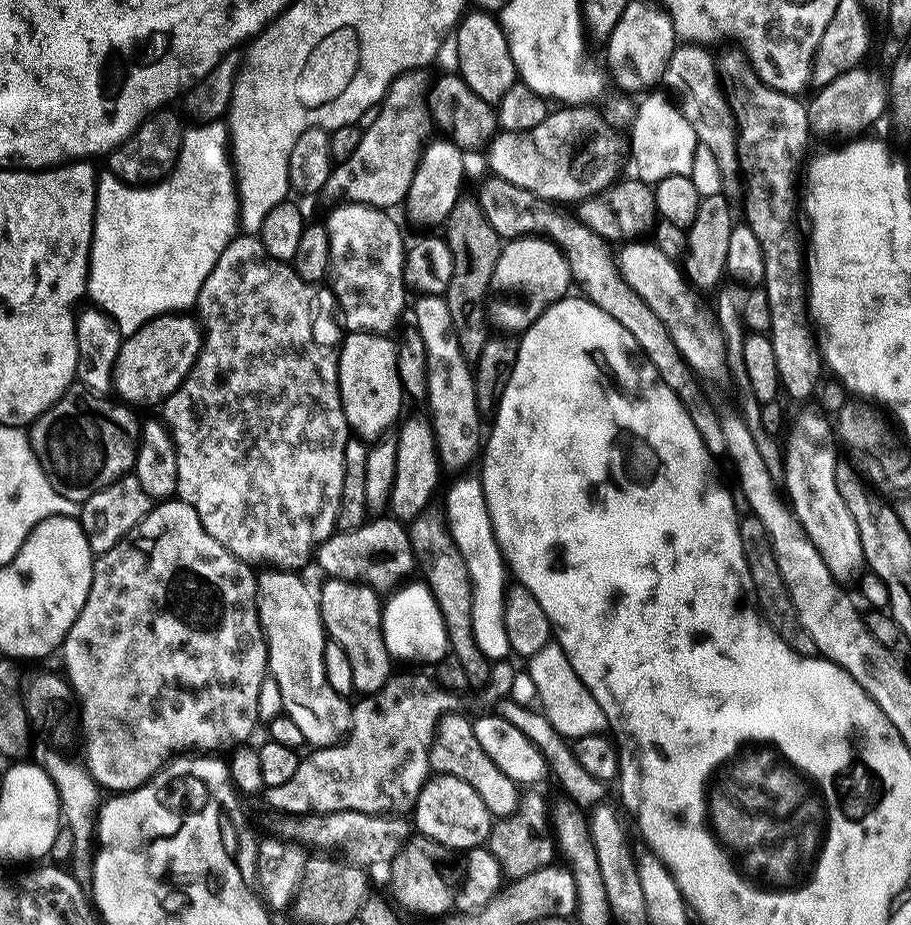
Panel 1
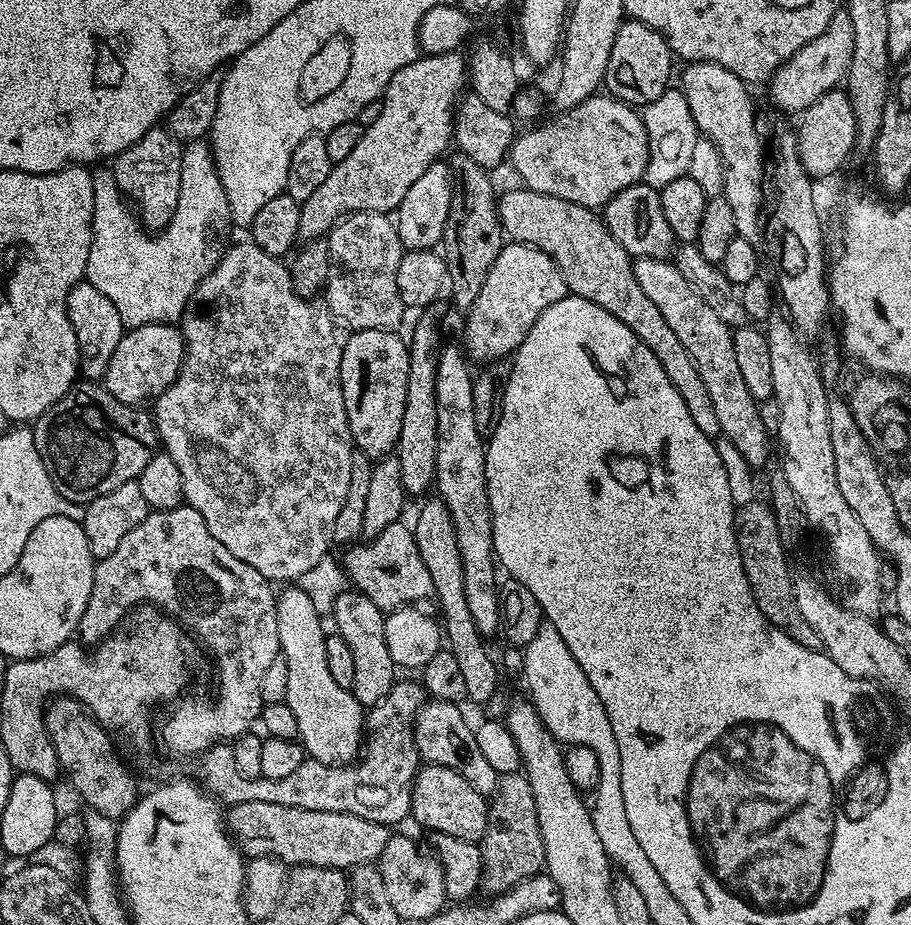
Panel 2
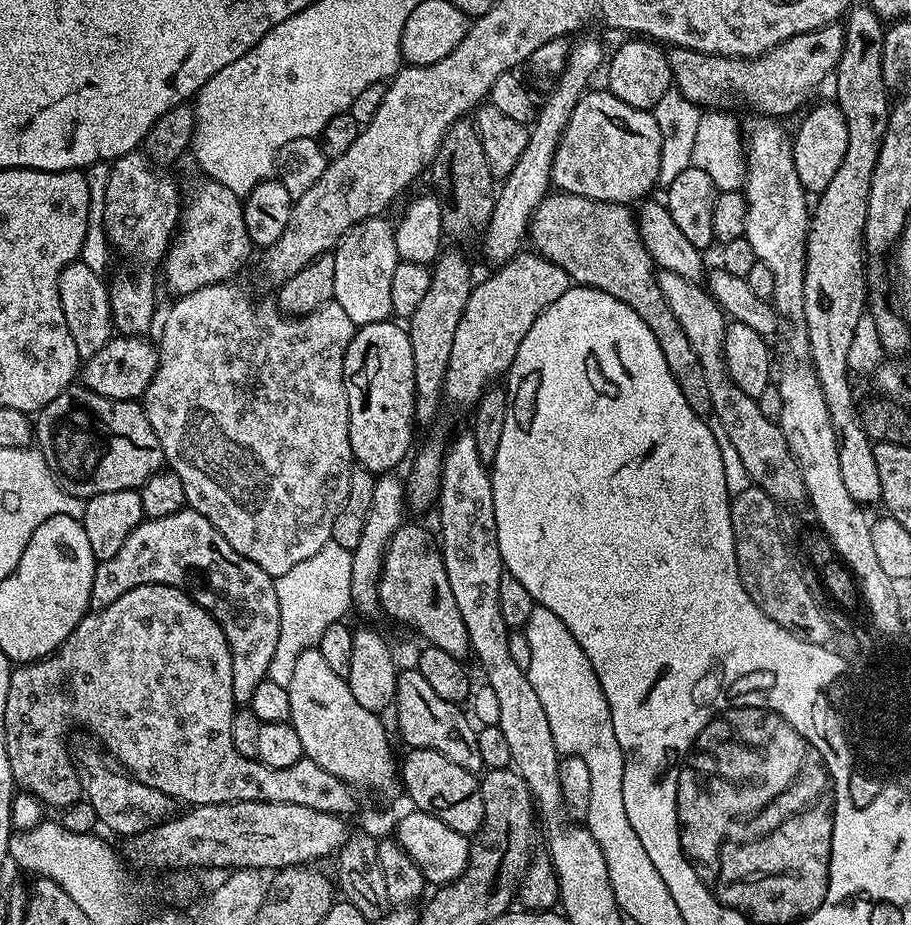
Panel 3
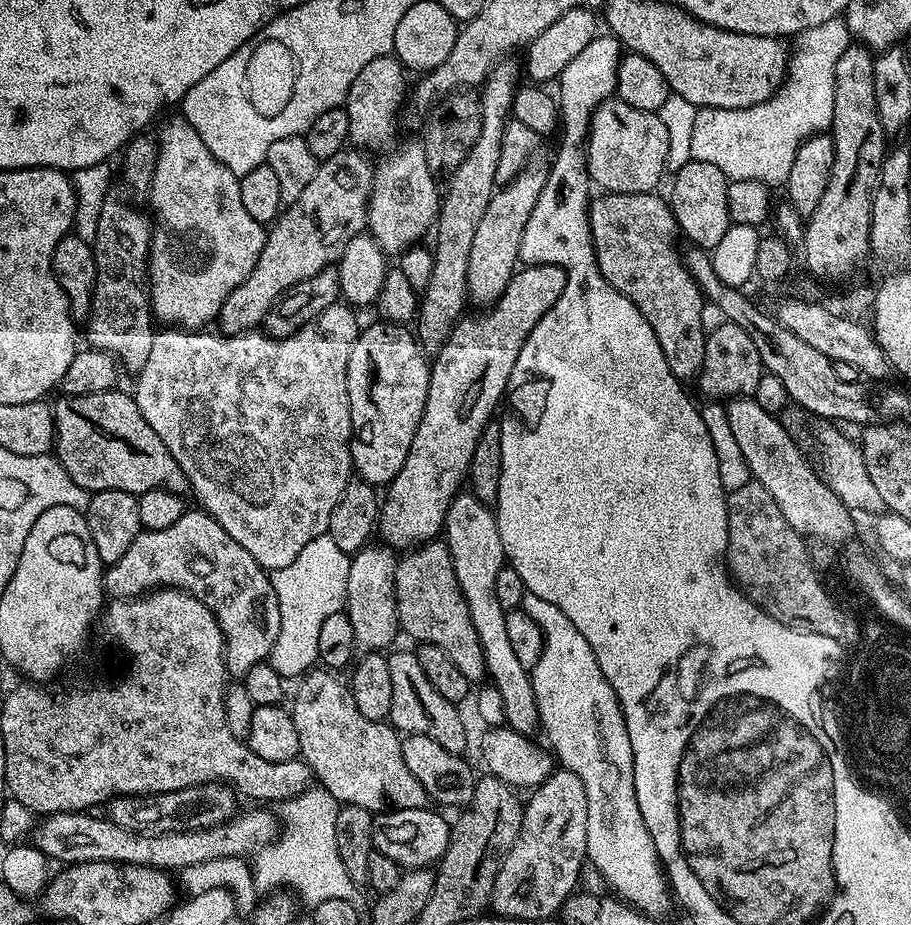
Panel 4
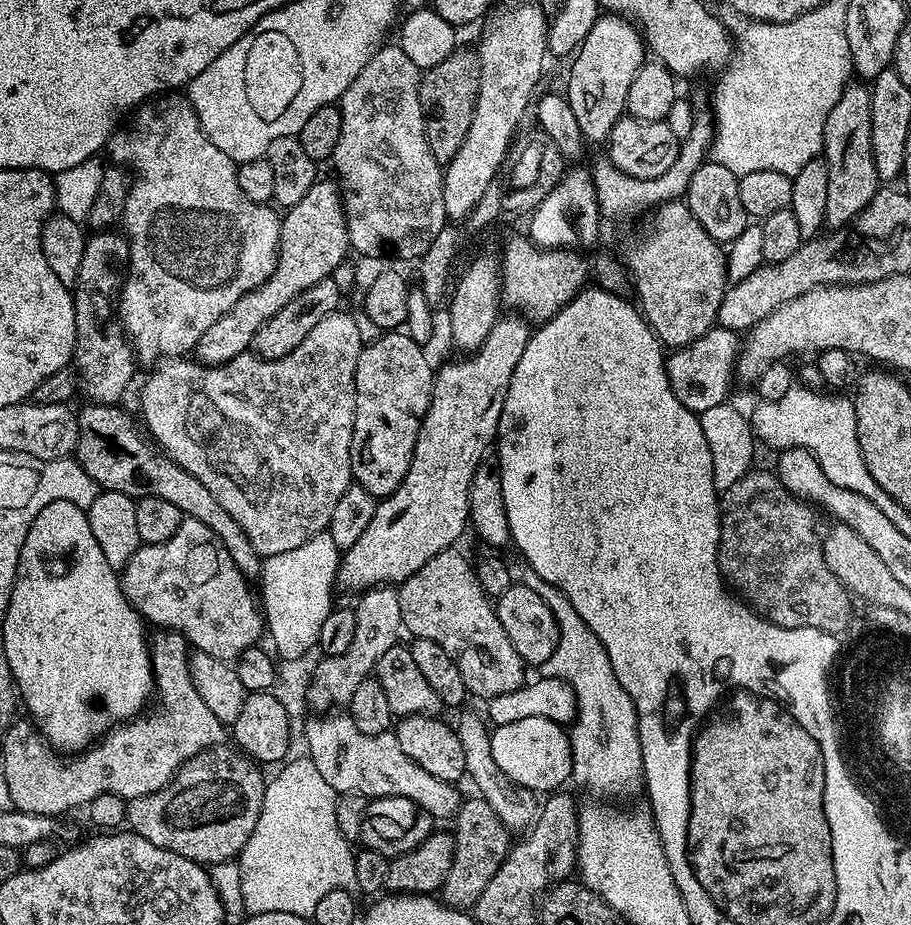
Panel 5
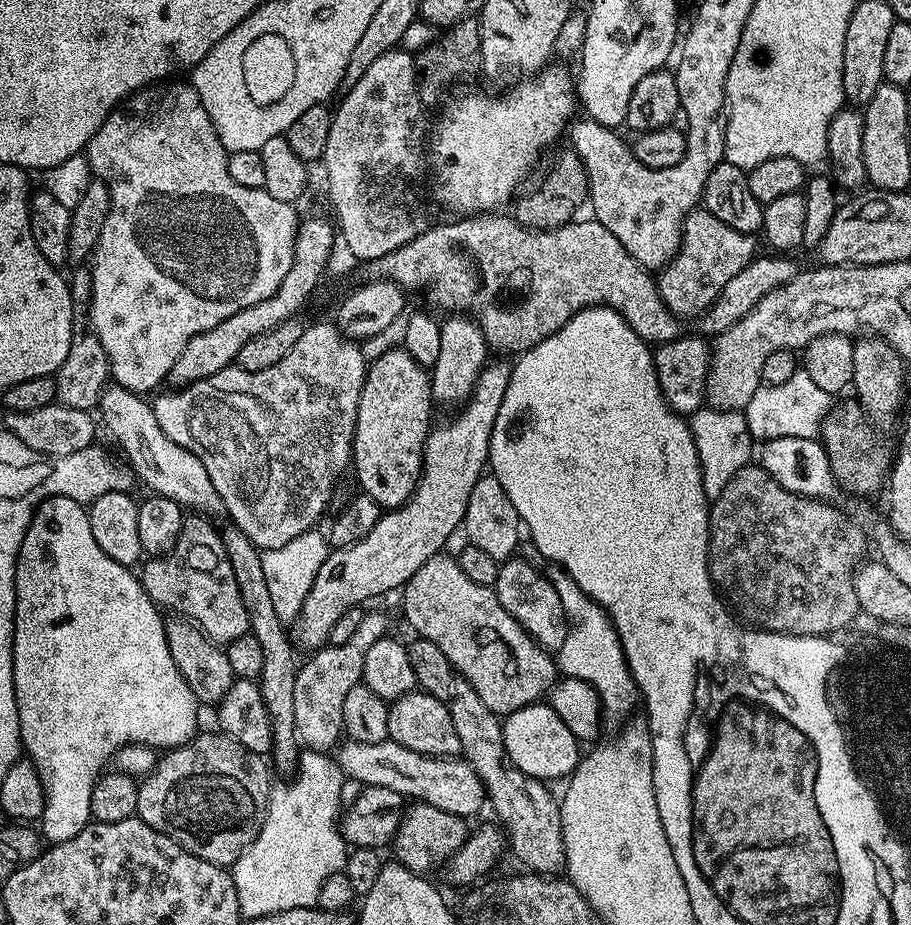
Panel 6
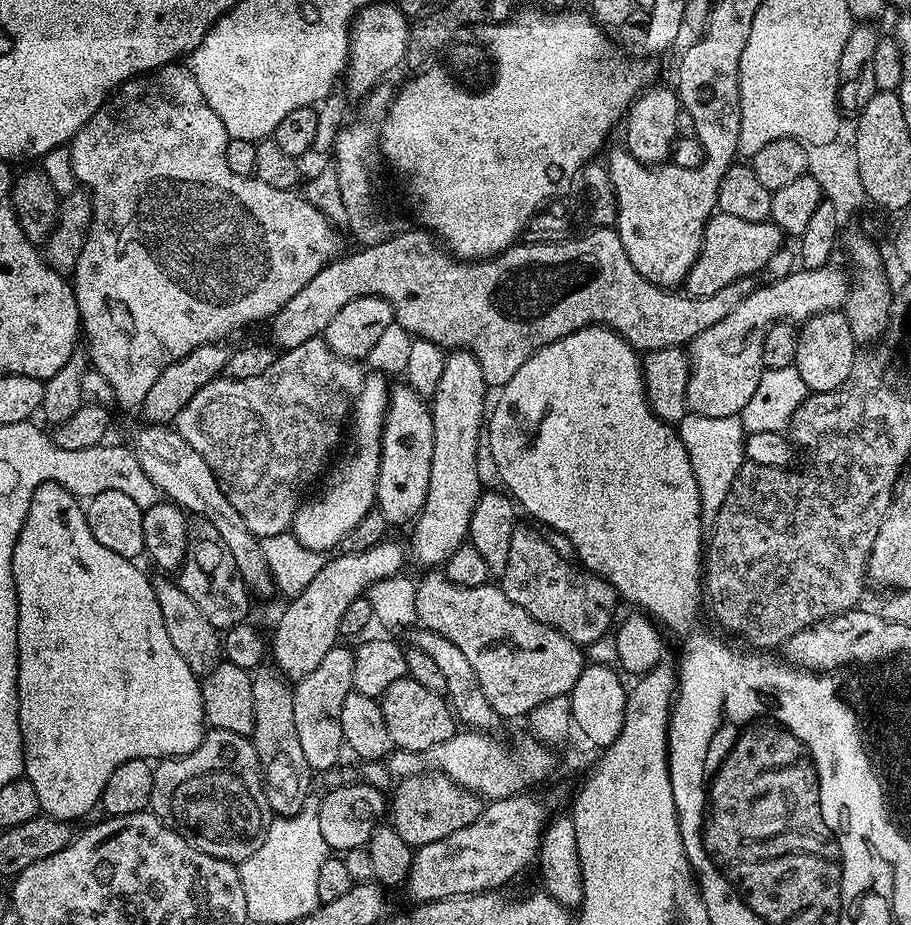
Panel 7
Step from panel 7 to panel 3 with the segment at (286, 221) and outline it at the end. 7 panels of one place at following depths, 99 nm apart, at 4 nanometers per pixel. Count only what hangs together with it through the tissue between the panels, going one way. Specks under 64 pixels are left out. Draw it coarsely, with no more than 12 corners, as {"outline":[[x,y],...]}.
{"outline":[[187,193],[162,265],[177,297],[223,284],[254,252],[243,203]]}

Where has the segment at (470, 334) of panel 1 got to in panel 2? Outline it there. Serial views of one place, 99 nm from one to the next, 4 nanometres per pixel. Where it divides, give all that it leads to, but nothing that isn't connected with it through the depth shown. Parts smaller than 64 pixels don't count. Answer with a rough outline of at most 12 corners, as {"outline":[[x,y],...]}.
{"outline":[[462,151],[442,255],[452,300],[474,302],[504,249],[498,192]]}

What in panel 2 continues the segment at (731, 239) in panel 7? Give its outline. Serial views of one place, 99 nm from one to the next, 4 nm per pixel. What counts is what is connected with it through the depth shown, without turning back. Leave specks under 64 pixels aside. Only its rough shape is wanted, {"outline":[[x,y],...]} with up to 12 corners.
{"outline":[[515,186],[514,244],[542,250],[569,293],[614,314],[662,362],[694,426],[721,435],[706,382],[633,257],[593,209]]}

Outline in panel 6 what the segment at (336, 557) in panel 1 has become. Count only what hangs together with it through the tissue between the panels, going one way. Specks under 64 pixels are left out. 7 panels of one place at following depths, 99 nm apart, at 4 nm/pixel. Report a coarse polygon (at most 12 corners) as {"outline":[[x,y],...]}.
{"outline":[[430,558],[404,583],[415,635],[504,718],[543,701],[553,653]]}

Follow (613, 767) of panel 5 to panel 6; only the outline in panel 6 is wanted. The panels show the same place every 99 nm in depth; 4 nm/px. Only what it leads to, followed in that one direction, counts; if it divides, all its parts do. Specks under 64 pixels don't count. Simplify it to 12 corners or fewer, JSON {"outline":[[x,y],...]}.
{"outline":[[554,563],[547,578],[570,625],[559,675],[594,686],[619,729],[638,689],[607,612]]}

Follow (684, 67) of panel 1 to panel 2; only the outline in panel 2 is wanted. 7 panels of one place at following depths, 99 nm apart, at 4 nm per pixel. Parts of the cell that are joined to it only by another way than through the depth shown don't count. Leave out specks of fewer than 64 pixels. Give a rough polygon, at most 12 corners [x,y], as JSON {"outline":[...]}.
{"outline":[[698,60],[678,81],[718,150],[737,236],[759,245],[766,148],[749,85]]}

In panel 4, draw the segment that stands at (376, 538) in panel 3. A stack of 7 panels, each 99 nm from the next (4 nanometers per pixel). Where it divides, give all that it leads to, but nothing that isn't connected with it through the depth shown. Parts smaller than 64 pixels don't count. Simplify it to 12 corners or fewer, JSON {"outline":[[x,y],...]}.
{"outline":[[398,556],[350,559],[344,606],[361,653],[393,647]]}

